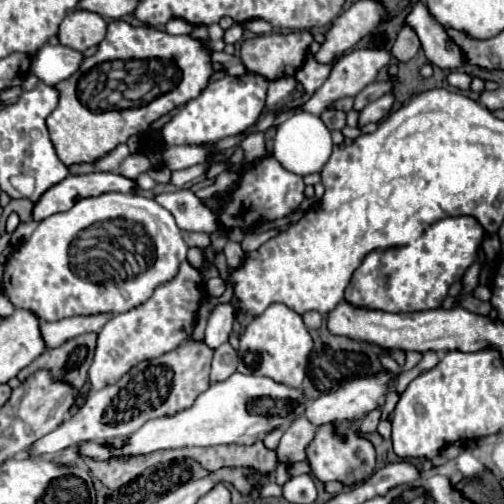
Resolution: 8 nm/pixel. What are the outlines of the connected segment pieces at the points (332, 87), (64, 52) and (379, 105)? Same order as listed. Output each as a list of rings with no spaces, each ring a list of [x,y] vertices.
[[[351,49],[347,51],[333,67],[327,77],[327,81],[299,107],[303,111],[309,111],[313,115],[321,115],[325,109],[333,107],[335,101],[343,97],[355,97],[359,91],[363,91],[369,83],[377,81],[379,71],[389,65],[391,62],[391,53],[387,49]]]
[[[45,45],[39,49],[39,55],[33,61],[31,69],[43,83],[55,85],[63,79],[69,79],[79,69],[79,63],[83,63],[83,59],[85,55],[71,47]]]
[[[387,93],[387,95],[383,95],[383,97],[379,97],[377,101],[369,103],[369,105],[359,113],[359,125],[357,125],[357,127],[361,129],[361,127],[365,127],[365,125],[369,125],[369,123],[379,123],[379,121],[389,113],[391,105],[393,105],[393,95],[391,95],[391,93]]]

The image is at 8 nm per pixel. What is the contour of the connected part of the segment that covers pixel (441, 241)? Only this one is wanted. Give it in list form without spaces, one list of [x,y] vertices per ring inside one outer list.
[[[445,217],[429,225],[423,235],[403,247],[371,251],[351,277],[345,299],[359,307],[381,309],[389,313],[437,309],[449,287],[461,281],[467,267],[475,261],[483,227],[475,217]]]

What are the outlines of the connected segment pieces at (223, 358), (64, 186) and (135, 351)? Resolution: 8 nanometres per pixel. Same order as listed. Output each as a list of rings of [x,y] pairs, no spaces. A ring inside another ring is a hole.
[[[223,343],[221,347],[215,349],[213,357],[213,367],[211,367],[211,383],[227,379],[231,373],[235,373],[237,367],[237,353],[229,343]]]
[[[95,171],[89,175],[69,175],[39,199],[39,203],[33,209],[33,219],[43,221],[53,213],[69,211],[79,199],[103,195],[109,191],[131,193],[131,191],[137,191],[137,183],[133,179],[127,179],[111,171]]]
[[[183,261],[179,273],[171,281],[159,285],[145,303],[133,307],[131,311],[115,315],[99,331],[95,359],[89,369],[91,387],[97,391],[107,385],[113,385],[137,363],[155,359],[175,349],[193,331],[193,317],[199,299],[203,297],[203,289],[205,289],[205,281],[201,277],[201,271],[197,271],[189,261]]]

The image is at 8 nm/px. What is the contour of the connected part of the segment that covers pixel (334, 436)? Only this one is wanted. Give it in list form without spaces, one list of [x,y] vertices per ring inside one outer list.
[[[325,423],[323,427],[317,427],[313,441],[307,445],[307,463],[311,467],[311,473],[327,483],[327,481],[341,481],[343,485],[351,487],[355,483],[361,483],[367,479],[375,469],[375,447],[373,443],[363,437],[359,431],[355,431],[349,423]]]

